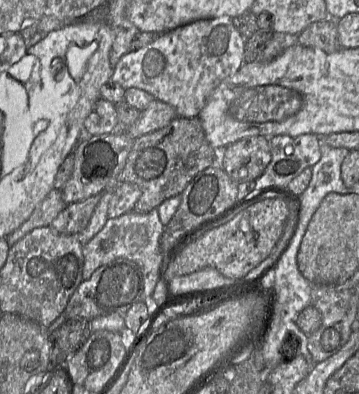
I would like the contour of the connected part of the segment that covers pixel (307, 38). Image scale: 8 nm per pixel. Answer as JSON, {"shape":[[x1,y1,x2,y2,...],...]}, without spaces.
{"shape":[[331,18,310,24,295,37,295,42,329,53,342,48,339,42,336,21]]}

